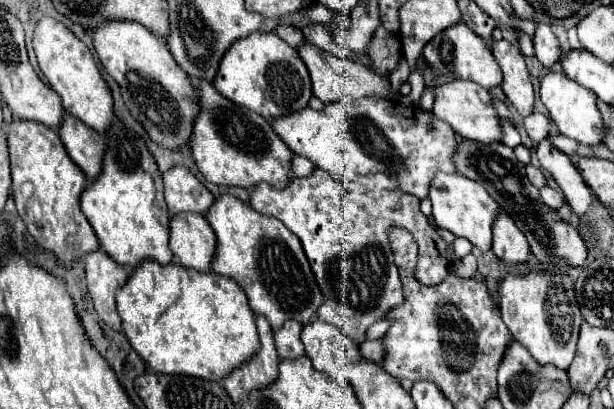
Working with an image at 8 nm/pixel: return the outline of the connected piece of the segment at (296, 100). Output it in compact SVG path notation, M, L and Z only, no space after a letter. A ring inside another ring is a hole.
M253 32L251 36L231 44L227 56L223 56L223 64L219 64L219 76L215 76L213 86L231 102L245 106L267 120L277 120L303 110L313 96L309 72L299 52L277 34L261 32Z

